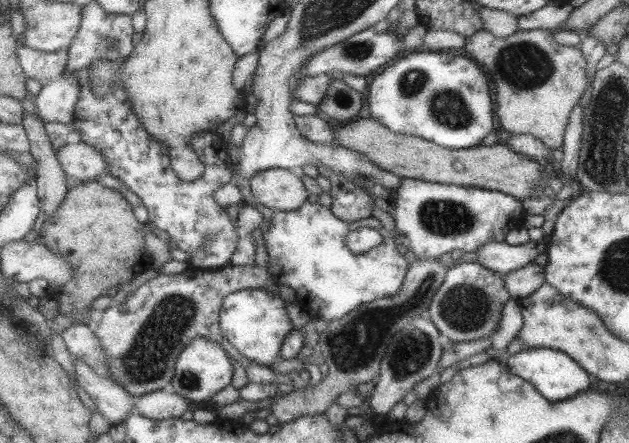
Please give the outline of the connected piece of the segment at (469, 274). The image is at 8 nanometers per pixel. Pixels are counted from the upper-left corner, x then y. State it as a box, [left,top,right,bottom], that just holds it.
[428,262,510,340]

